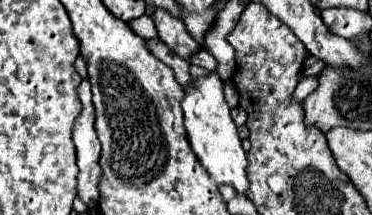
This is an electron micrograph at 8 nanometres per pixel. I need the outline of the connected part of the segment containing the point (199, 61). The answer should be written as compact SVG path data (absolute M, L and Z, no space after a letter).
M199 50L197 54L193 54L193 56L189 58L189 62L191 62L191 64L197 64L197 66L203 66L203 68L207 68L209 72L217 72L217 60L215 60L207 50Z

